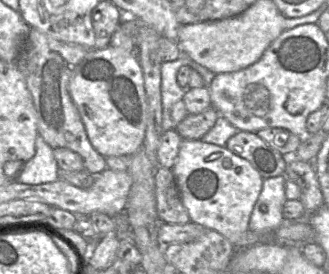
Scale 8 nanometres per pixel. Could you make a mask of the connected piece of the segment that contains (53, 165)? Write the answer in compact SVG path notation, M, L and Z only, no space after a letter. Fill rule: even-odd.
M38 134L35 148L35 155L25 164L17 181L31 185L55 182L59 179L59 166L52 147Z

